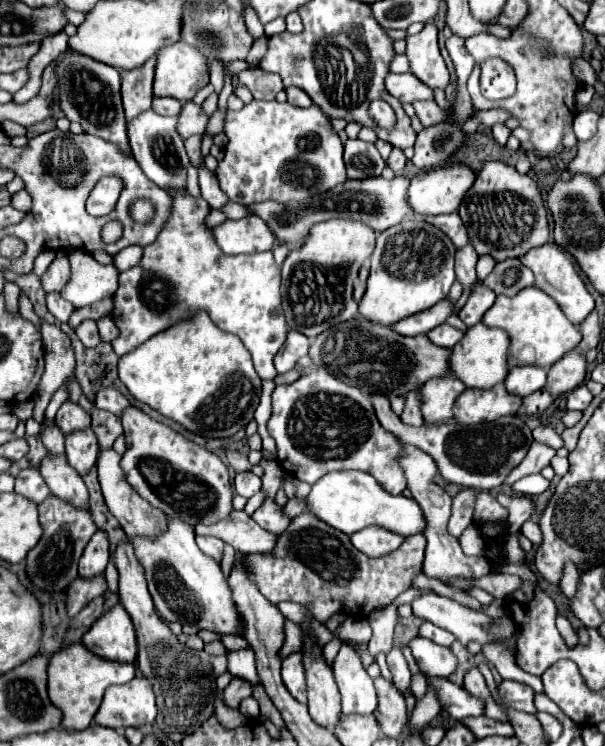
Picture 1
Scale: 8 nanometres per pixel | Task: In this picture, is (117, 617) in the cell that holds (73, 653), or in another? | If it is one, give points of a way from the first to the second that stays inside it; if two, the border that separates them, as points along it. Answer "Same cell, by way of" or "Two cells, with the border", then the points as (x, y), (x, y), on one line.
Two cells, with the border (81, 642), (82, 644), (85, 644), (85, 647), (92, 654), (95, 654), (96, 656), (103, 658), (104, 660), (136, 664)

